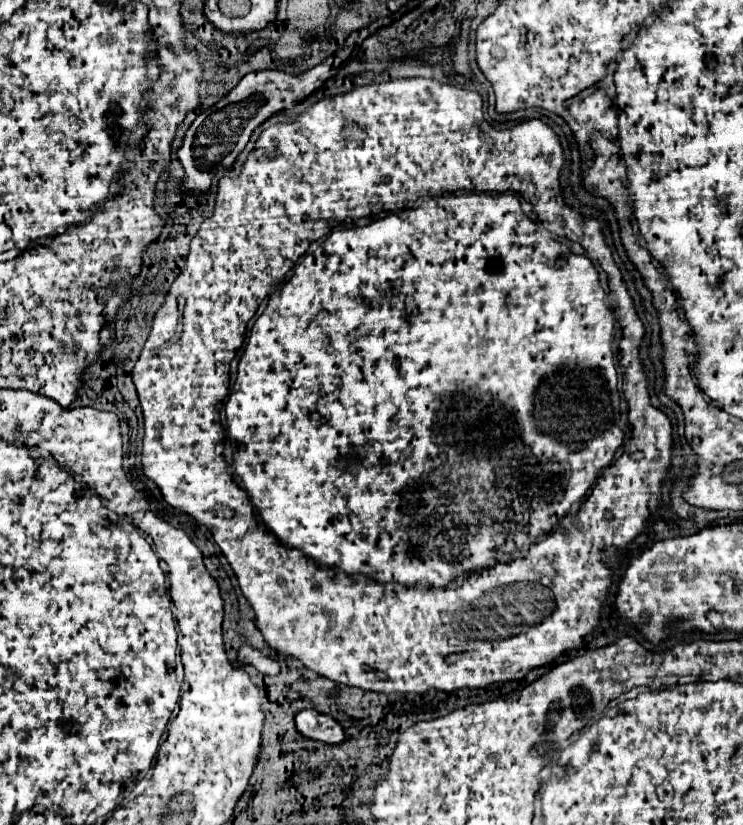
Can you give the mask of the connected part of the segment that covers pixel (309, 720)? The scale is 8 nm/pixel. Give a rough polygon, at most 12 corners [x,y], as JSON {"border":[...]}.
{"border":[[314,708],[300,710],[296,728],[302,736],[338,744],[342,726]]}

